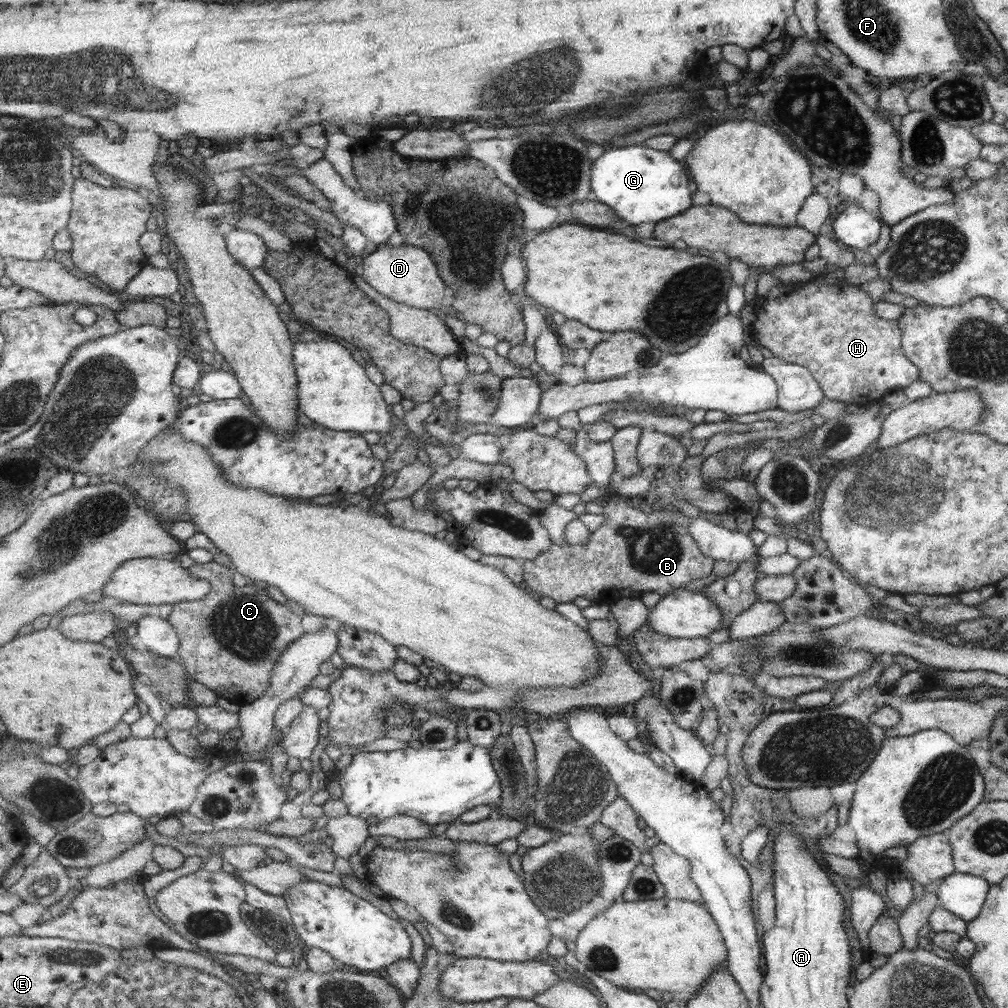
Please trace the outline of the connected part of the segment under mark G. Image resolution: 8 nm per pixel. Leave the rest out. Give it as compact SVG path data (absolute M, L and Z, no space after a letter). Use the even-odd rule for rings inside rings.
M645 144L606 148L593 163L590 198L608 206L620 220L633 226L654 224L690 208L685 170L671 160L668 152L645 148Z

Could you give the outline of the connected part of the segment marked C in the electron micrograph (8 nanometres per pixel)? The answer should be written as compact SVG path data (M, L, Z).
M215 561L197 563L190 569L191 575L203 579L212 585L211 593L203 600L175 604L168 621L177 629L181 640L178 659L186 666L190 678L203 683L219 696L240 706L259 700L270 688L274 666L282 660L282 654L293 642L305 635L301 616L297 616L288 605L278 603L270 597L266 589L246 584L238 588L233 582L234 568Z

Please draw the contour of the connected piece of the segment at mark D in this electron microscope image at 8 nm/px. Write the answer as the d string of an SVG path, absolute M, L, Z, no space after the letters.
M383 245L363 259L363 278L381 295L407 306L414 306L423 310L438 312L441 308L441 300L447 296L447 285L439 274L437 262L431 260L431 254L423 248L403 245L392 248L390 245Z

